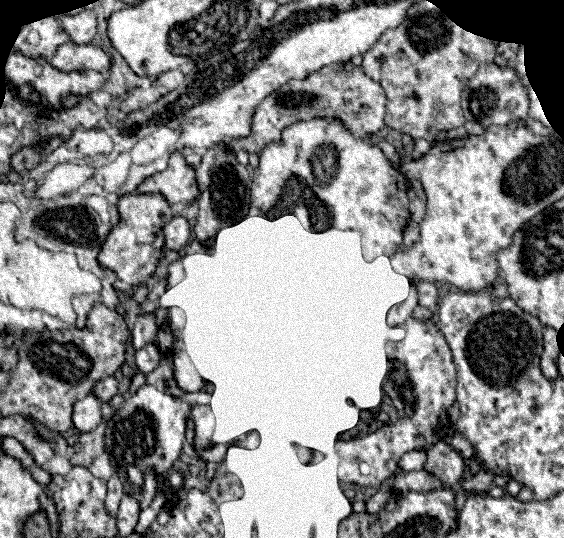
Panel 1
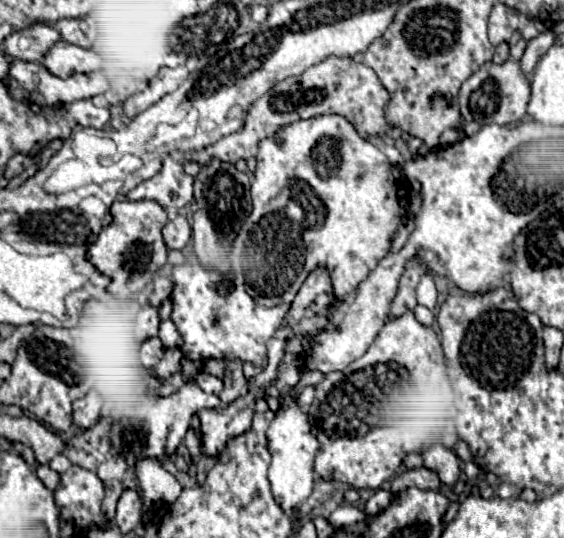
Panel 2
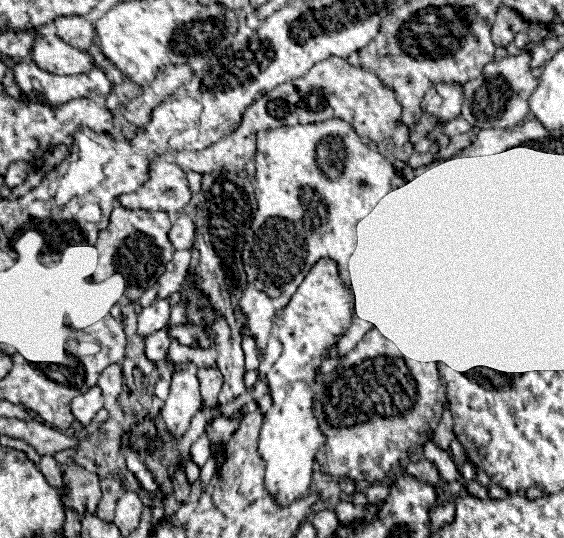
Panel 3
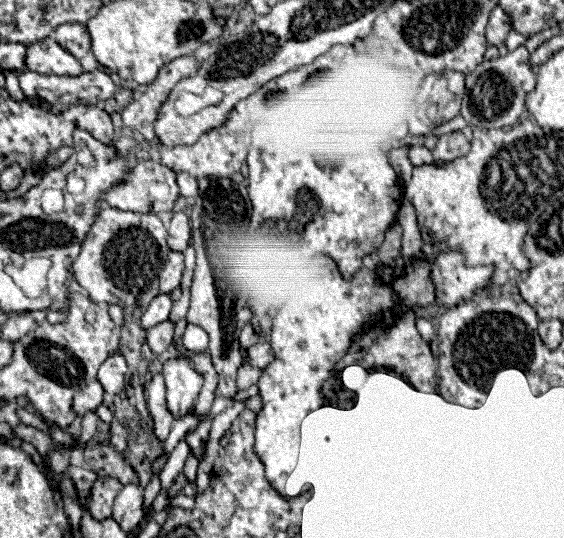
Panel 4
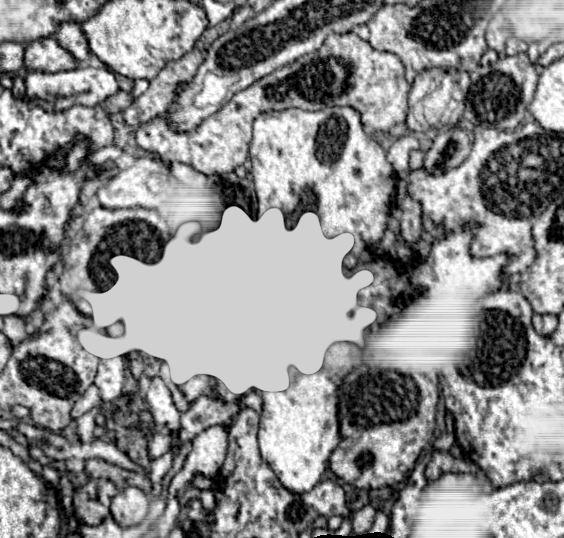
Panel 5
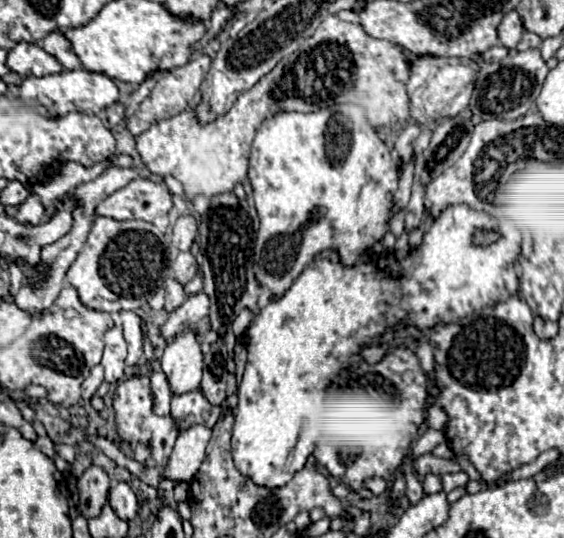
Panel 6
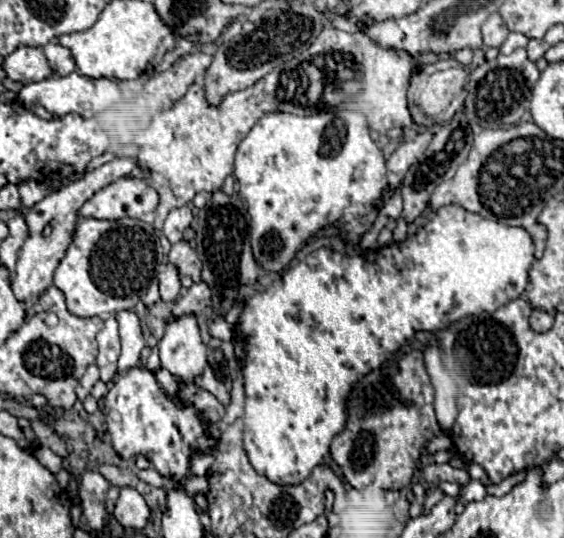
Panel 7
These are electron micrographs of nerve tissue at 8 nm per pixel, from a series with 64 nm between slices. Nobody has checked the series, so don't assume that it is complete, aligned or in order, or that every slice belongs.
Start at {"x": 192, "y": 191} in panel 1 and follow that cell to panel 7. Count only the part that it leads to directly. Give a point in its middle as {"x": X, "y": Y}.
{"x": 130, "y": 197}

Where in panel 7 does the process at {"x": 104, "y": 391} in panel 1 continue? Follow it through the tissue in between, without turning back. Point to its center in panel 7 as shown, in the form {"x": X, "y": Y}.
{"x": 110, "y": 349}

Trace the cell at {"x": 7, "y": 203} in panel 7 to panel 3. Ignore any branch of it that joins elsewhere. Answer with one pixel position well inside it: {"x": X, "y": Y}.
{"x": 17, "y": 173}

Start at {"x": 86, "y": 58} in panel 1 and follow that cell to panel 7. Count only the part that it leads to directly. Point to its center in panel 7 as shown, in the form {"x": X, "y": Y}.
{"x": 26, "y": 64}

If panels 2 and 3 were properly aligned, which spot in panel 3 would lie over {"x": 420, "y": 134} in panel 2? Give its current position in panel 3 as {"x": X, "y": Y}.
{"x": 422, "y": 139}

